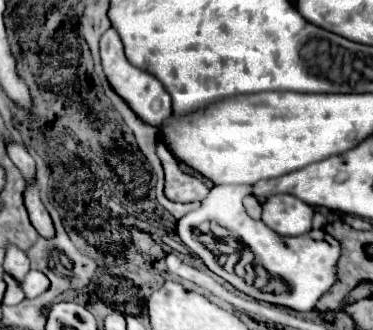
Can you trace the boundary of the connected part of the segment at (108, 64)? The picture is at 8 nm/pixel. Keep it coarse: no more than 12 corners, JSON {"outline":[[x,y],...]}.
{"outline":[[112,28],[100,58],[112,90],[144,122],[172,114],[170,94],[132,66]]}

